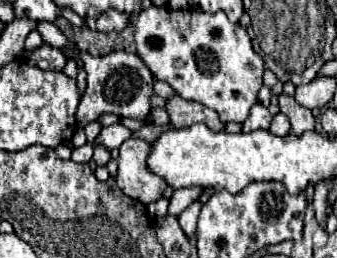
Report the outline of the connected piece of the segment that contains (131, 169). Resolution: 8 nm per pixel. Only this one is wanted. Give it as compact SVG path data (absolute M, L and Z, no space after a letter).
M127 139L119 148L116 183L125 196L133 196L143 204L155 202L167 188L165 180L147 170L146 159L151 145L141 139Z

